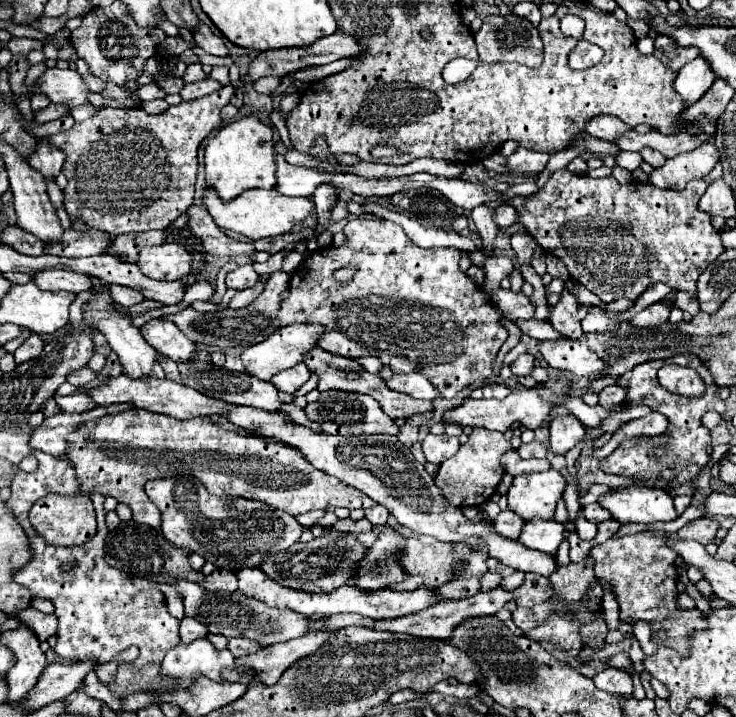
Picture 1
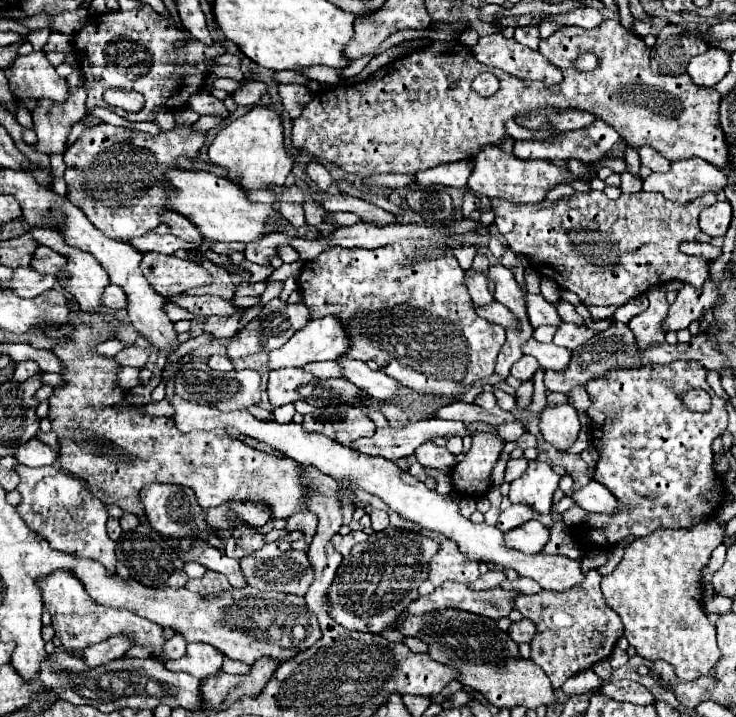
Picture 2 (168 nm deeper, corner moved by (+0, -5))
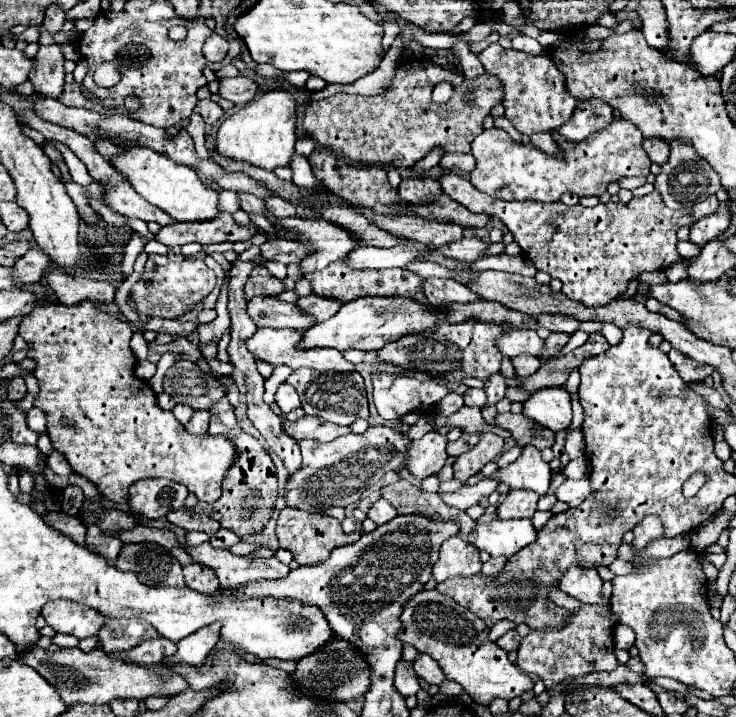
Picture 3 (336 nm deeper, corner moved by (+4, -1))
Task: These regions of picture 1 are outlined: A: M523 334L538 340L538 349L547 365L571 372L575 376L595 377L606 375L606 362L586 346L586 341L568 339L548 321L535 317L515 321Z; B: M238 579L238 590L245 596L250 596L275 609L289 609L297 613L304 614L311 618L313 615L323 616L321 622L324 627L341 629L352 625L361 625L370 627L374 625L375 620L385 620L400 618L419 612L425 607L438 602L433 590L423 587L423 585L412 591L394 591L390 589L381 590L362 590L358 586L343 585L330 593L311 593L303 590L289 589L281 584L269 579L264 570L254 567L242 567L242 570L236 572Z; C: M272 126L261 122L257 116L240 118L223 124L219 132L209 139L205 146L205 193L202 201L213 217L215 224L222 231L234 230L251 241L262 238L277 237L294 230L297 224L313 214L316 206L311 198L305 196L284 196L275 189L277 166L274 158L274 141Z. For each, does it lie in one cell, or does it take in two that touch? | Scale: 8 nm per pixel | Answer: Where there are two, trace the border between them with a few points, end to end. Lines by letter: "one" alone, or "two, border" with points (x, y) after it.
A: two, border (566, 338), (541, 340), (539, 342)
B: two, border (323, 616), (337, 612), (355, 612), (367, 616), (373, 621)
C: two, border (274, 187), (247, 189), (228, 201), (223, 201), (210, 188), (206, 189)

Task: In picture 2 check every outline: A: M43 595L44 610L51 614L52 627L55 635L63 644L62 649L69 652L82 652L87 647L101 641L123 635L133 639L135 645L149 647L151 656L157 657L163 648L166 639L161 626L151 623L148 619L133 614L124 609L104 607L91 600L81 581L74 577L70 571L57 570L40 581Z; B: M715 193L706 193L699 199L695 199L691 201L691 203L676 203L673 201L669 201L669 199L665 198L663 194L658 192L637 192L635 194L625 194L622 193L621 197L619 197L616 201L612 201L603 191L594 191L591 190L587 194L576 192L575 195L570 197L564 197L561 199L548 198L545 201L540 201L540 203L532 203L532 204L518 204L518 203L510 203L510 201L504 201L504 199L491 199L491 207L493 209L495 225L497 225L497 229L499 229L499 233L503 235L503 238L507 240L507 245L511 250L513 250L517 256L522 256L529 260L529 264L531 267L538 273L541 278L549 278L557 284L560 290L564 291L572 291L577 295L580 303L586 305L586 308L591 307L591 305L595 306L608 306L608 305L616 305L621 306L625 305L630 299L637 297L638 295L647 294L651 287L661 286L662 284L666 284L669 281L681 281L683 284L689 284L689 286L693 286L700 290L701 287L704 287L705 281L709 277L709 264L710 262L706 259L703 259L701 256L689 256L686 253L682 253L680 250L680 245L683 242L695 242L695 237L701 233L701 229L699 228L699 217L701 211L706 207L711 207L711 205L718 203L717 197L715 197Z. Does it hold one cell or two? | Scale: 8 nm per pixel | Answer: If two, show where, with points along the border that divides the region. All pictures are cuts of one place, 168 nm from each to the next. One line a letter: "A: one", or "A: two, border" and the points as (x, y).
A: one
B: one

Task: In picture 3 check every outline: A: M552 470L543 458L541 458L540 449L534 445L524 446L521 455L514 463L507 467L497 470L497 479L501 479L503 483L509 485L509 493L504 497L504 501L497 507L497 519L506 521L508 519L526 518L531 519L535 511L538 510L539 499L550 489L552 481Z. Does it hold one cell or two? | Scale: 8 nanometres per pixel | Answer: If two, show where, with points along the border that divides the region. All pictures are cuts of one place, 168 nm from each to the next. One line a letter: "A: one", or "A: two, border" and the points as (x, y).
A: two, border (511, 490), (520, 488), (530, 489), (540, 497)

